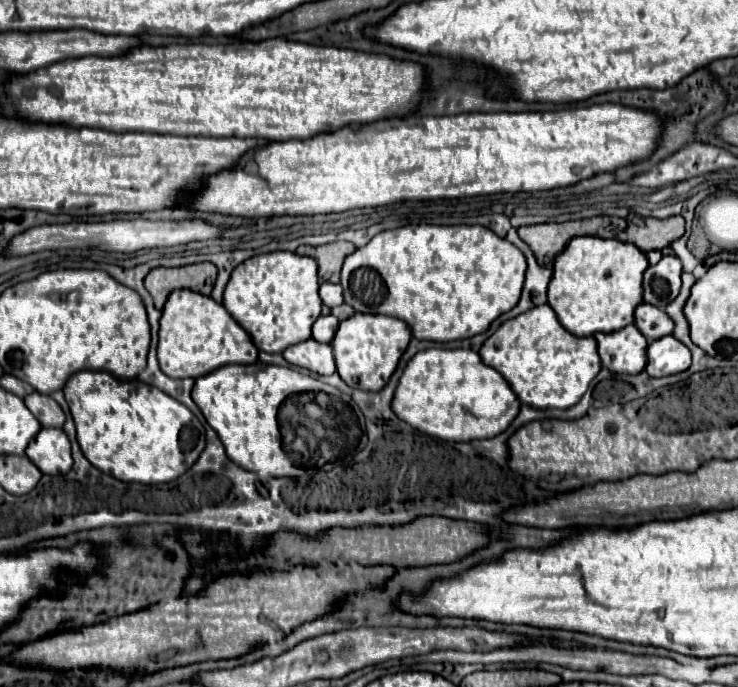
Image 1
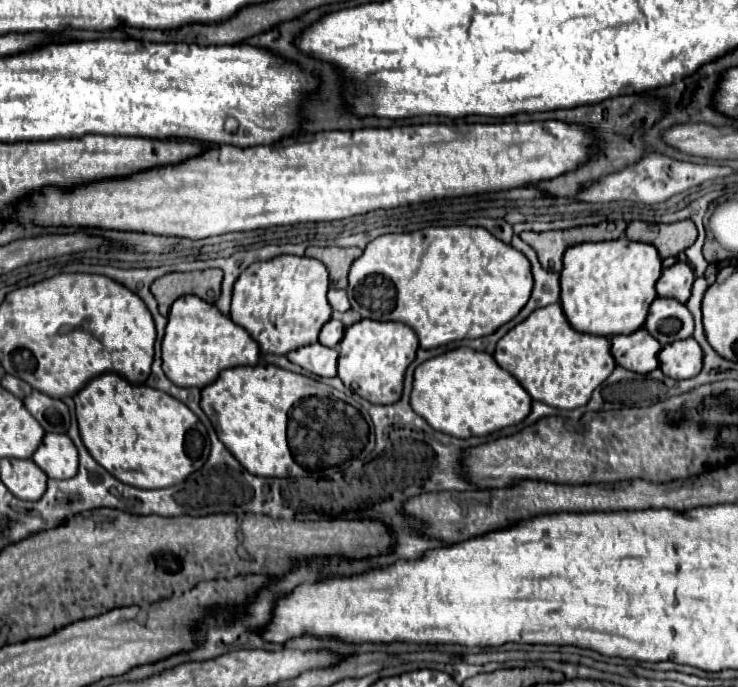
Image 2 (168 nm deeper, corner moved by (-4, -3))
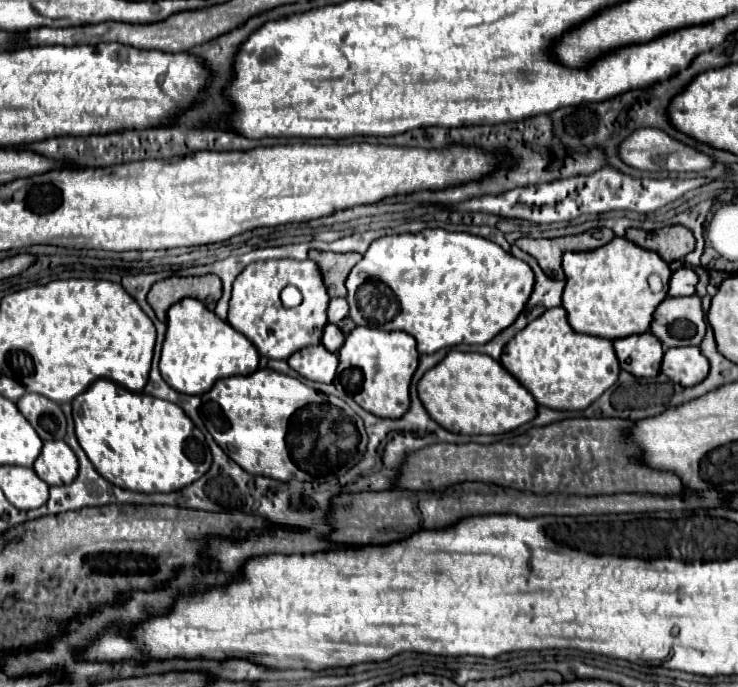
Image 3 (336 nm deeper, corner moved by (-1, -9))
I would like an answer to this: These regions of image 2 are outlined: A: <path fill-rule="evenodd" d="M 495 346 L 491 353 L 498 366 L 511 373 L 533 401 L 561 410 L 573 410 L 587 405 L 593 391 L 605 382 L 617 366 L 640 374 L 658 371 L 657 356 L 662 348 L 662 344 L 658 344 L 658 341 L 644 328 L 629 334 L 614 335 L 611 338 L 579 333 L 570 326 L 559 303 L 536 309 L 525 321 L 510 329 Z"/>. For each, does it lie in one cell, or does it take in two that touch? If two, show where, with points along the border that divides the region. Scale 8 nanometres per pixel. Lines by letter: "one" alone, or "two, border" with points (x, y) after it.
A: two, border (609, 338), (610, 354), (617, 365)

